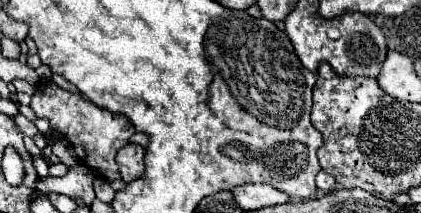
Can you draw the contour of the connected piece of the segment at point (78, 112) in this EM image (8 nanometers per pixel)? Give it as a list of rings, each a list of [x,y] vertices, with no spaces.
[[[40,82],[36,88],[36,94],[32,96],[30,106],[34,108],[38,118],[48,118],[52,128],[66,136],[66,140],[76,150],[76,156],[86,166],[90,166],[96,174],[100,174],[106,180],[118,180],[120,178],[120,172],[118,172],[114,158],[116,158],[118,150],[122,146],[126,146],[130,136],[136,132],[136,128],[132,126],[132,122],[126,116],[98,108],[92,102],[84,100],[80,94],[62,90],[54,82]]]

